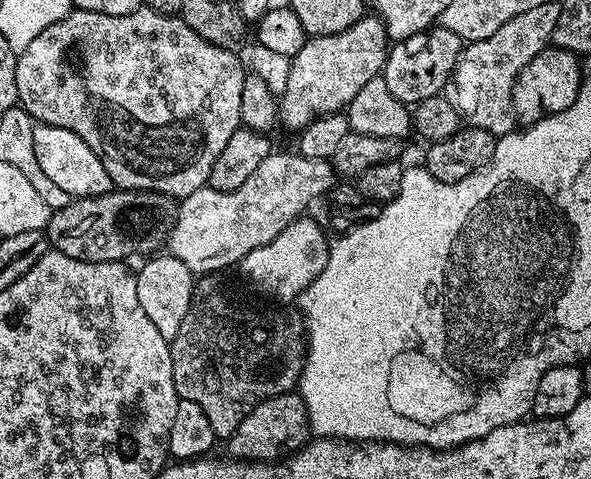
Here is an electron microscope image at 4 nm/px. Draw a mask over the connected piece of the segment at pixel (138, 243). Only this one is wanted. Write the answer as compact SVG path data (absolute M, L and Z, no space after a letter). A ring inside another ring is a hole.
M113 190L101 196L69 199L66 206L53 211L46 235L55 251L86 262L124 262L127 256L147 258L167 245L177 211L177 201L166 194Z

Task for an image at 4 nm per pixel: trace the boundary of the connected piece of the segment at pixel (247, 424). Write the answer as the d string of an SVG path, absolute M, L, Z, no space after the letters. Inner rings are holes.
M295 391L283 392L266 398L242 418L238 430L226 442L227 455L238 460L275 462L291 453L300 451L309 439L308 411L302 398Z

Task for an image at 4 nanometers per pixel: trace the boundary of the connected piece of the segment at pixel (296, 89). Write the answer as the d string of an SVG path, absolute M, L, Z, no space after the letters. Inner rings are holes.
M365 14L350 30L342 30L342 34L309 38L302 50L291 57L290 82L278 96L280 124L299 130L331 112L344 112L354 94L383 73L389 47L388 31L376 14Z

